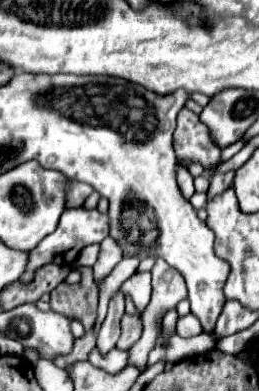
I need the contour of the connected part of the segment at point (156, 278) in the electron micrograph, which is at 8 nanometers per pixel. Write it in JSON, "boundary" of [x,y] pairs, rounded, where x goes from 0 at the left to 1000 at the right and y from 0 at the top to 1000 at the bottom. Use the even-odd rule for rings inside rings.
{"boundary":[[[606,662],[583,703],[591,703],[591,754],[544,806],[552,857],[498,893],[498,928],[529,928],[529,939],[544,949],[560,949],[568,908],[598,887],[598,872],[614,857],[614,821],[629,821],[637,795],[676,790],[691,770],[722,765],[722,729],[714,729],[699,698],[683,688],[668,688],[660,678]]]}

